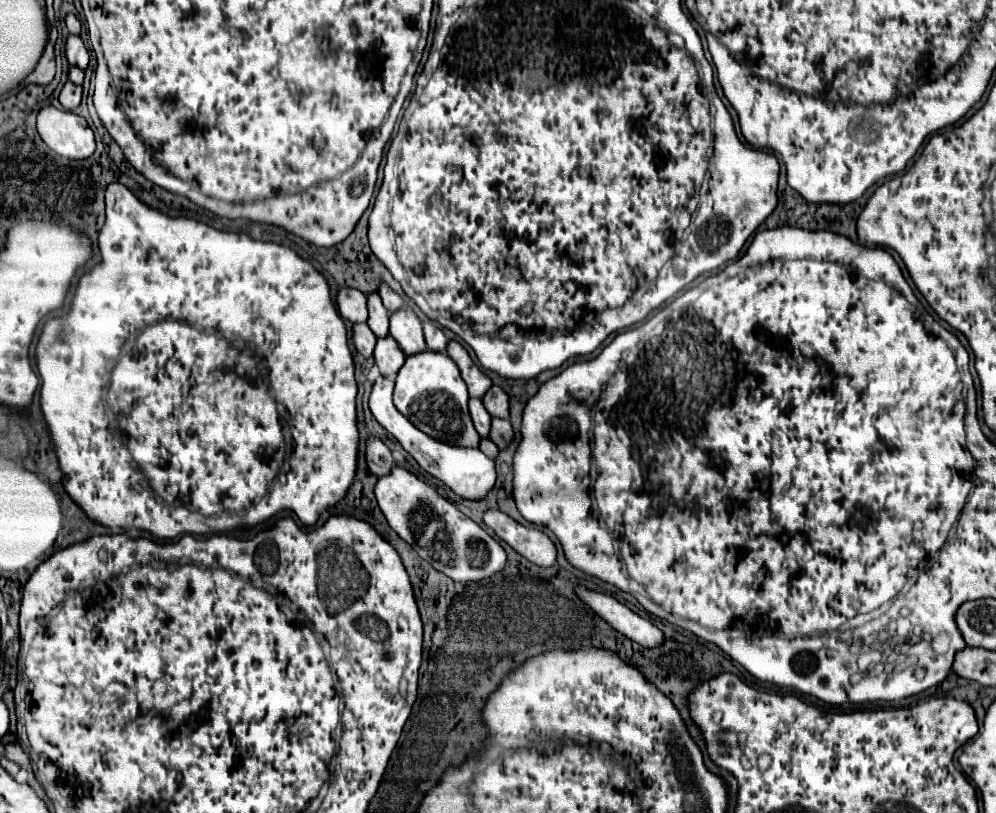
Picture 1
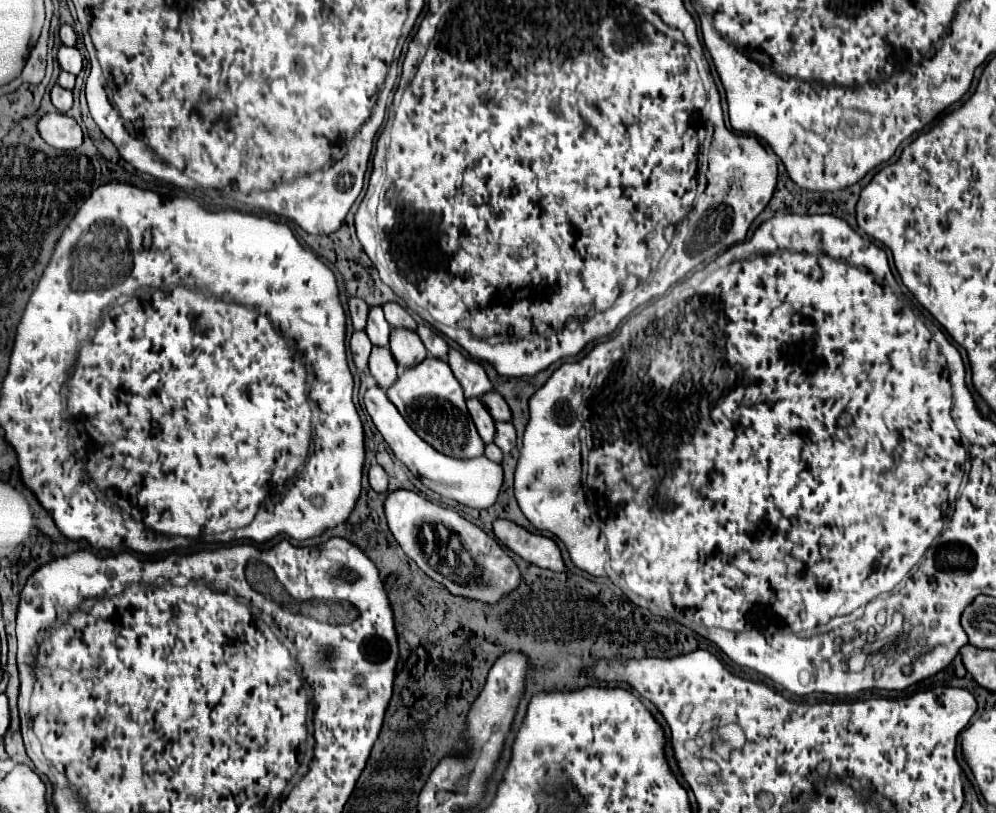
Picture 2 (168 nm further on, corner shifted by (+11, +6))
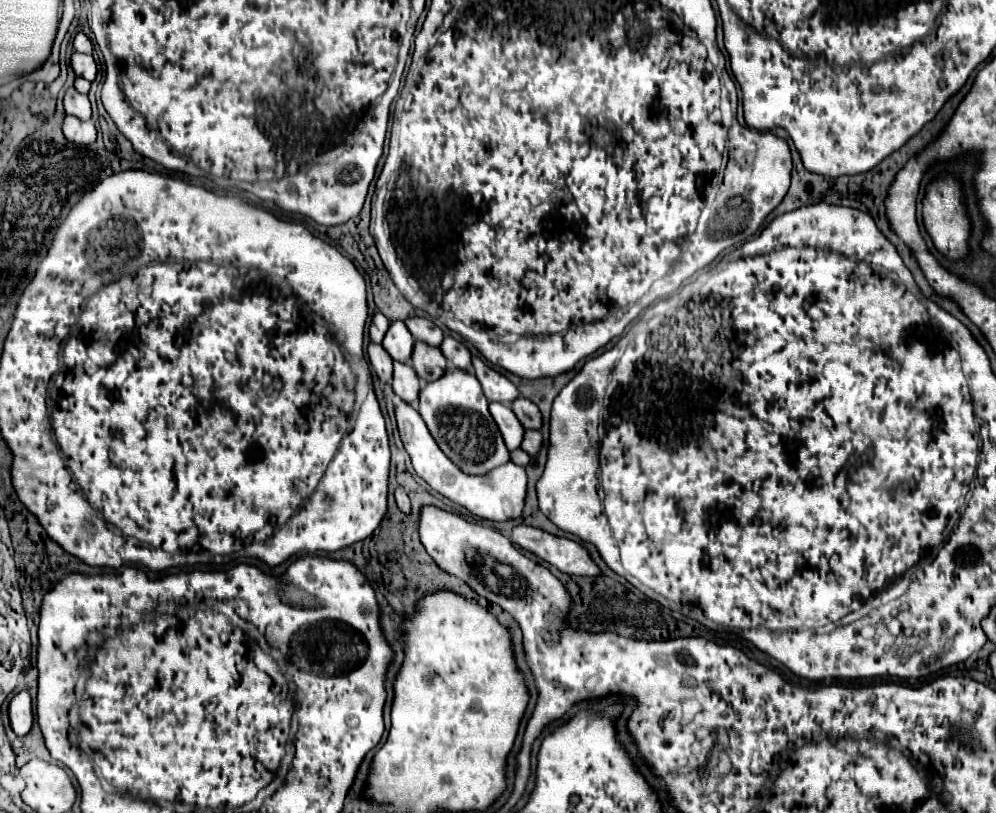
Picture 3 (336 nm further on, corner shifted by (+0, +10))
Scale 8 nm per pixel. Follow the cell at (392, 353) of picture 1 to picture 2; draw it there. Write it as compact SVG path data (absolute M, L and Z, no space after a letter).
M373 347L371 357L369 357L369 371L375 377L377 385L387 389L393 385L393 381L397 379L397 361L393 361L391 351L385 347Z

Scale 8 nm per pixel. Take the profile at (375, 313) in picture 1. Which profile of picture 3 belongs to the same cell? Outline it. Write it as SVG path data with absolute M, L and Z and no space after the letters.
M400 321L390 323L390 329L388 329L382 345L394 361L410 363L412 349L414 349L414 337L410 335L410 331L406 329L404 323L400 323Z

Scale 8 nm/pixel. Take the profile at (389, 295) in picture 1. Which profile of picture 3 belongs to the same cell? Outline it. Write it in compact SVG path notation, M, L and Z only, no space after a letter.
M424 317L408 319L406 327L416 337L416 341L422 341L422 343L428 343L428 345L434 345L434 347L440 347L440 343L444 339L442 329L434 321L424 319Z

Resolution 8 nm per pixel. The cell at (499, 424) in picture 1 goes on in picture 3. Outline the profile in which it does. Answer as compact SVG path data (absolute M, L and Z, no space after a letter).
M526 431L524 435L524 441L522 441L522 449L528 453L528 455L536 455L542 447L542 433L540 431Z

